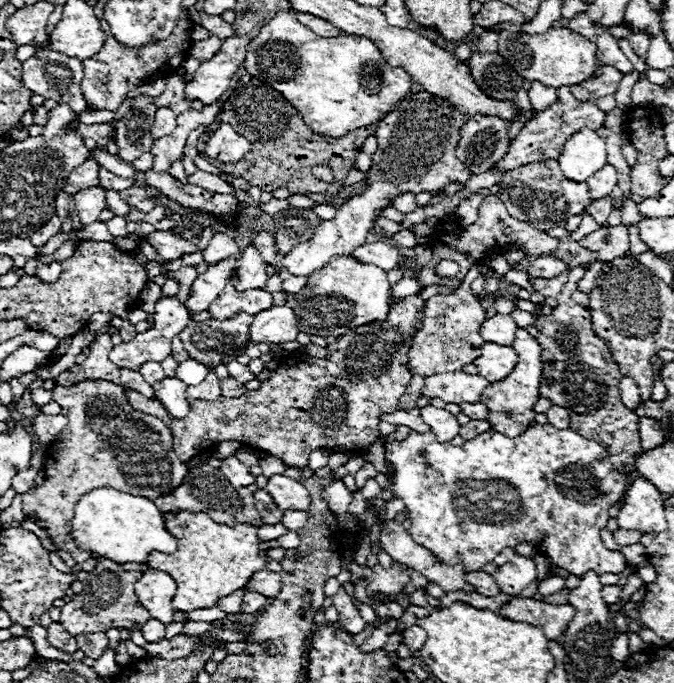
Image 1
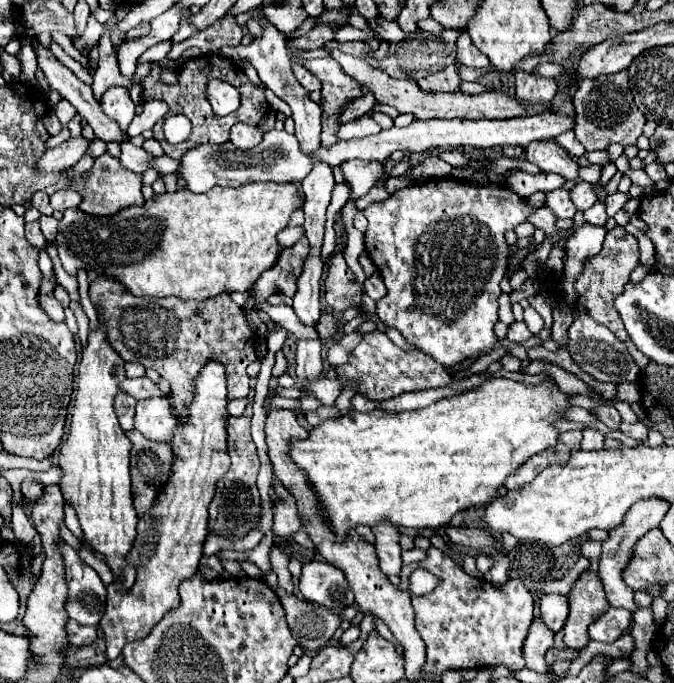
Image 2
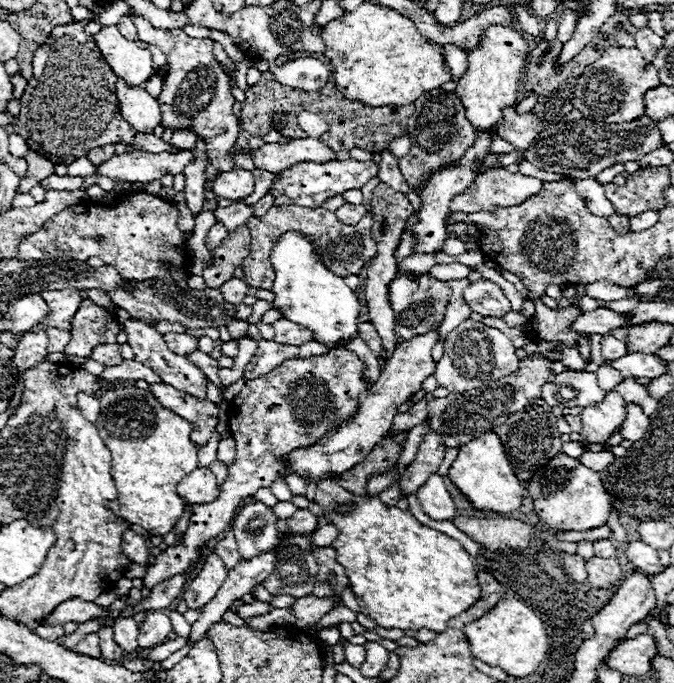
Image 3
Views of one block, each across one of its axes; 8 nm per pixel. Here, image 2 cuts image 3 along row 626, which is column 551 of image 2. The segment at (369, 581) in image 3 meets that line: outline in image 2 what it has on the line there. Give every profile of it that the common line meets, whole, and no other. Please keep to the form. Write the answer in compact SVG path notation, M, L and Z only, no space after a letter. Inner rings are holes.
M490 378L486 380L480 388L476 390L470 390L470 392L464 392L464 394L458 394L458 396L452 396L452 398L444 398L444 400L438 400L426 408L418 408L418 410L406 410L406 412L384 412L384 410L372 410L372 412L356 412L356 410L350 410L346 416L342 416L340 420L326 420L324 424L312 428L312 432L308 434L308 438L304 440L298 440L298 438L292 438L290 440L290 450L288 450L288 456L292 458L292 462L302 470L306 472L306 478L310 482L310 486L314 488L316 492L316 500L320 502L320 506L324 508L324 518L326 522L330 524L332 532L338 536L338 538L348 538L348 532L354 530L356 526L360 524L366 524L366 526L376 526L378 522L382 522L384 518L396 526L396 528L414 528L414 530L422 530L422 528L438 528L438 526L446 526L450 524L452 516L460 510L466 510L466 508L472 508L472 506L486 506L494 500L496 496L496 490L504 484L506 476L510 476L520 464L524 464L530 456L550 448L552 444L556 444L558 440L558 432L554 430L554 422L562 418L562 412L570 406L570 402L566 400L568 394L560 392L556 382L542 382L542 384L522 384L522 382L516 382L516 380L506 380L506 378Z

